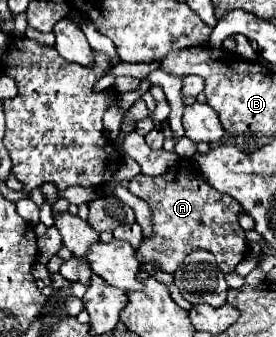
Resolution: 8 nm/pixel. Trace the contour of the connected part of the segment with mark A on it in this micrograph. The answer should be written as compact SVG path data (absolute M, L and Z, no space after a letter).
M179 160L161 176L137 174L129 184L129 192L143 198L151 208L153 234L141 240L141 244L135 248L141 264L155 262L157 270L173 274L177 264L181 264L191 250L203 248L215 256L221 272L233 272L235 266L251 252L245 230L237 220L239 214L245 214L241 204L227 194L219 194L207 182L207 178L195 170L195 166L189 168L189 162Z

